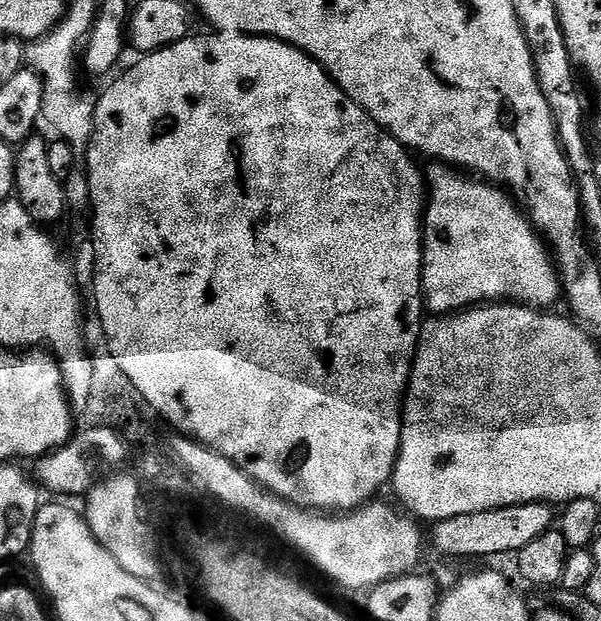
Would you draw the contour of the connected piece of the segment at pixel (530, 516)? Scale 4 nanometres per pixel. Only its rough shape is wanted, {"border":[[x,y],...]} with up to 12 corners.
{"border":[[548,504],[460,514],[433,525],[458,560],[517,554],[551,531]]}

